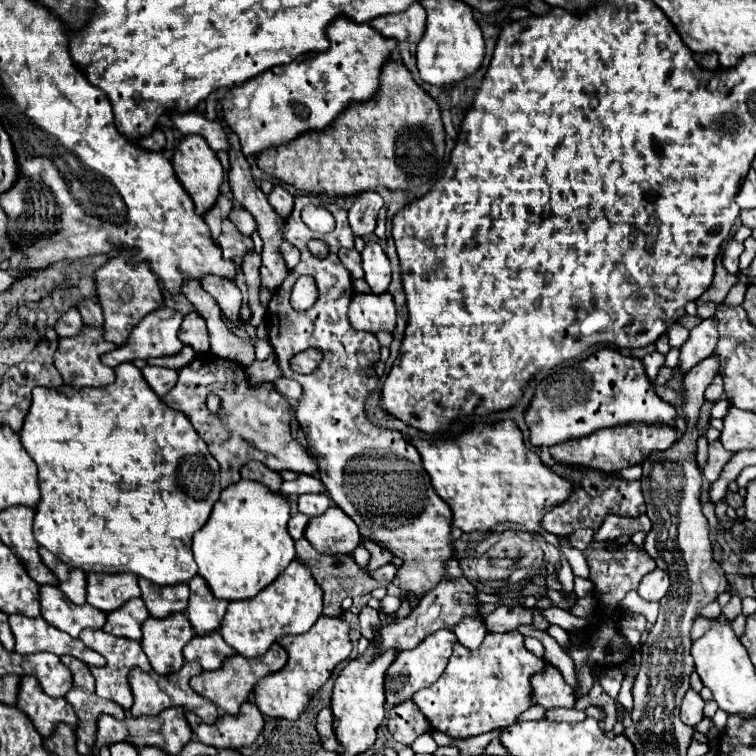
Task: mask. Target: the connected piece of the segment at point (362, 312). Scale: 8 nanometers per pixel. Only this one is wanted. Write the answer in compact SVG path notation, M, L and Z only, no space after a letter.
M356 292L350 308L348 322L356 330L364 332L392 332L396 328L396 306L388 292L384 294L360 294Z

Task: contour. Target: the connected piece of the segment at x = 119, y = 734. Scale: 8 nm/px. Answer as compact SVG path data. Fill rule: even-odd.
M180 706L166 708L164 712L160 712L156 716L138 716L138 718L134 718L130 712L126 712L124 720L116 720L108 714L100 714L98 730L96 730L96 744L94 744L92 752L100 752L100 746L104 746L104 744L110 746L114 742L130 742L130 744L136 744L138 748L158 746L168 754L176 754L176 752L182 750L184 744L190 742L190 738L192 738L192 730L190 730L190 726L184 718L184 708L180 708Z

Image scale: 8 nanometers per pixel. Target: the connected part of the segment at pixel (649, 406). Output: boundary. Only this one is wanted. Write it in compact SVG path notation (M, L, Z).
M600 348L586 360L572 360L536 374L534 396L524 412L532 430L532 446L554 446L564 440L588 436L600 428L628 422L662 422L674 426L678 412L660 400L638 358L624 356L614 348Z

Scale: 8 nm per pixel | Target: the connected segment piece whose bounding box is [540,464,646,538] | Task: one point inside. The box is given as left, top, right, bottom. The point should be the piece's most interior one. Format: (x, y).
(594, 495)

